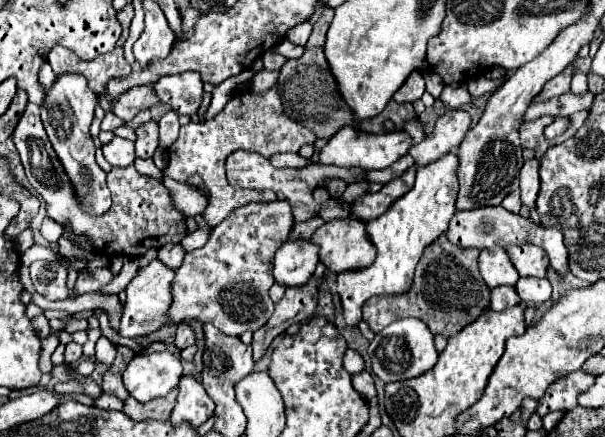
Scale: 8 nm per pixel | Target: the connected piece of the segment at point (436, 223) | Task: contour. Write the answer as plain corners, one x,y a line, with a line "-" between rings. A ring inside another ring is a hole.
449,152
435,162
421,166
417,170
415,186
407,194
403,194
397,202
393,202
385,214
369,222
369,236
373,238
373,244
377,248
375,262
363,270
347,270
337,276
337,290
349,326
355,326
361,320
361,306
371,296
399,294
411,288
413,272
425,246
447,230
449,220
457,210
455,208
459,192
457,168
459,168
459,158
455,152

